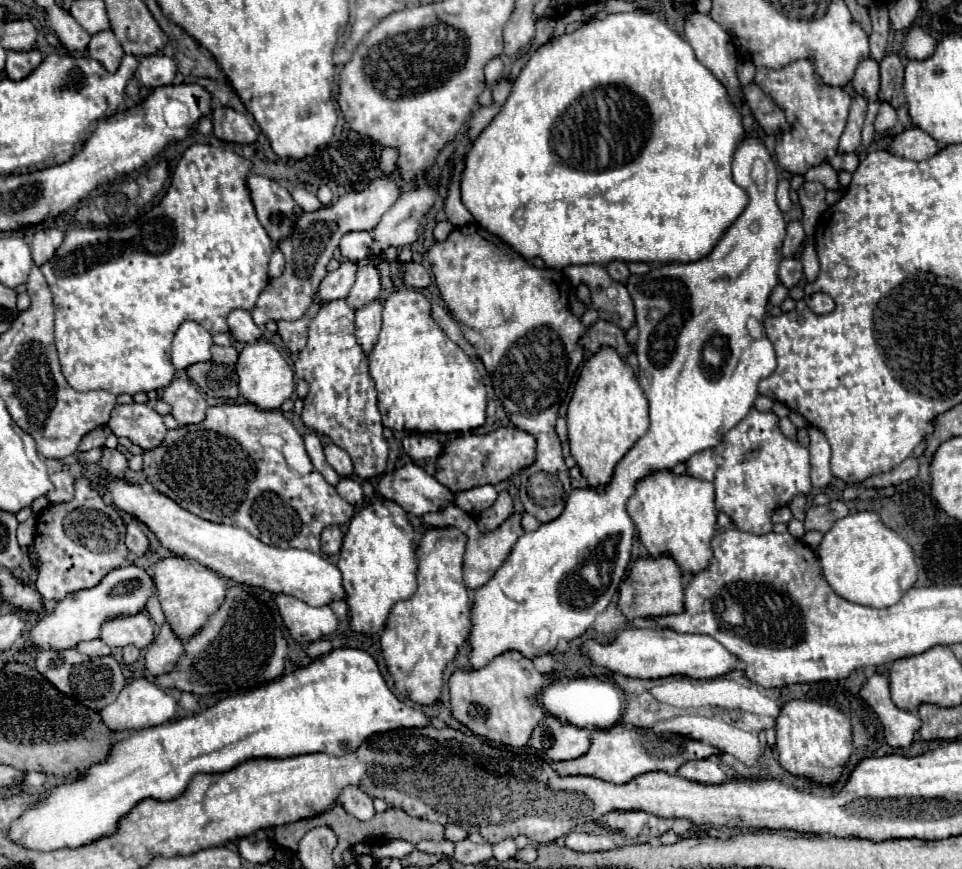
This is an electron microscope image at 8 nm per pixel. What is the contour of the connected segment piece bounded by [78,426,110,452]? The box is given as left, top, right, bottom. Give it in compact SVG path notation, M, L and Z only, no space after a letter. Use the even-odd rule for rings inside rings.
M102 426L102 428L92 430L92 432L90 432L88 436L84 436L84 440L78 444L78 452L86 452L86 450L92 450L92 448L104 446L104 440L106 440L108 434L110 434L110 428L108 428L108 426Z

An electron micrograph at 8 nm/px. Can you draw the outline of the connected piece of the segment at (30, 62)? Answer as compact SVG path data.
M38 48L25 51L7 51L5 72L10 80L18 81L26 78L40 62L42 62L42 52Z

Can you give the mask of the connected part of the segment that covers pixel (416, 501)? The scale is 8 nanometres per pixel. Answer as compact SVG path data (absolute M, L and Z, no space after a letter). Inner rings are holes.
M406 464L390 474L382 474L378 480L378 492L416 516L436 512L454 500L446 486L436 482L432 474L416 464Z

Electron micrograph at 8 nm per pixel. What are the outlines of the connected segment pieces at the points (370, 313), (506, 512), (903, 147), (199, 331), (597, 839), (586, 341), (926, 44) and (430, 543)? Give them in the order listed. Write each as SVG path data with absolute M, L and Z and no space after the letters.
M372 300L356 310L356 338L366 354L376 344L380 326L382 326L382 302L380 300Z
M504 490L498 494L498 500L488 508L484 510L480 516L478 516L478 526L482 530L494 530L496 526L500 526L508 516L512 514L512 498L510 494Z
M908 128L892 138L890 152L910 160L928 160L928 156L934 156L942 148L944 146L938 140L934 140L930 134L926 134L924 130Z
M182 322L172 340L172 364L186 368L196 362L210 360L212 334L198 322Z
M570 832L566 836L566 846L576 852L600 852L616 848L614 840L608 834L590 834L590 832Z
M598 320L592 328L588 328L586 336L580 340L580 344L592 354L596 354L604 346L612 346L622 358L626 358L630 352L634 352L634 346L626 340L626 332L620 326L606 322L606 320Z
M914 24L904 40L904 50L908 60L928 60L936 50L936 40L930 34L926 34L922 26Z
M430 528L424 532L418 544L418 590L410 600L398 602L388 618L382 632L382 654L386 658L388 672L394 680L396 690L410 702L420 706L432 706L440 700L444 686L444 670L456 658L460 646L470 634L470 596L462 580L462 556L466 536L456 528Z

